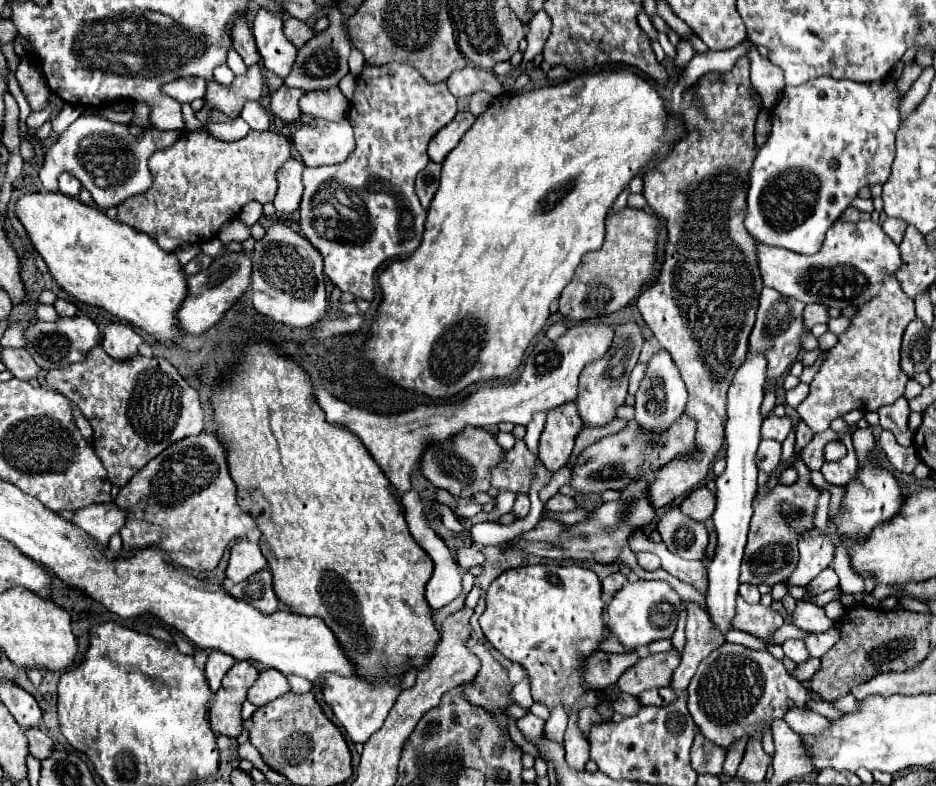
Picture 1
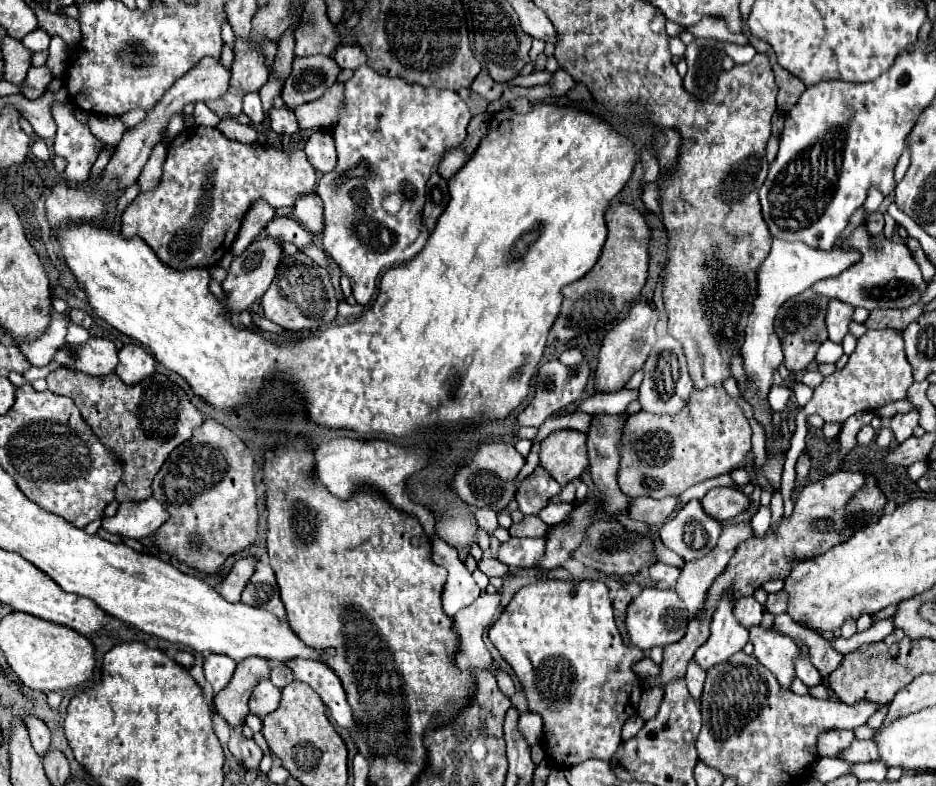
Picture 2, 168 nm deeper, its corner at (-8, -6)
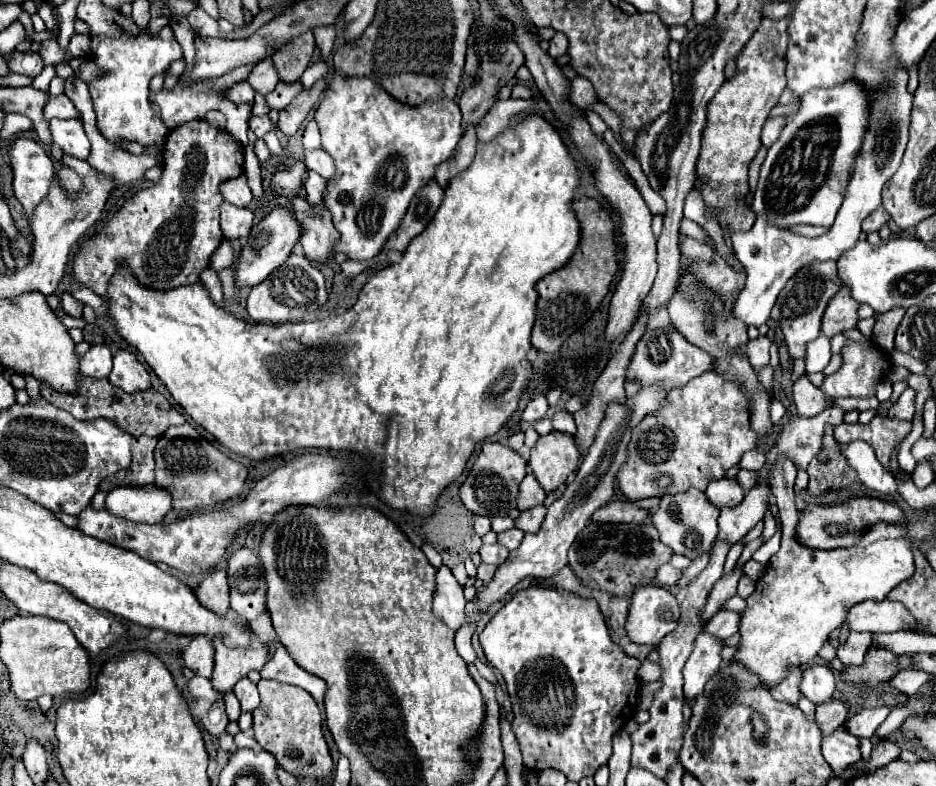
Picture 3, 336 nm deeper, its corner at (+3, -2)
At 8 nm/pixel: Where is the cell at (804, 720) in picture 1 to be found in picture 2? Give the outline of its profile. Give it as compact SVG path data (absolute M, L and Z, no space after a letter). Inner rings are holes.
M826 731L818 737L818 753L822 757L840 757L854 741L854 731Z

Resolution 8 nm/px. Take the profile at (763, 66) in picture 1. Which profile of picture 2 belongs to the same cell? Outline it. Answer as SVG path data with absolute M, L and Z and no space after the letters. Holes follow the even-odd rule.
M704 17L700 23L688 27L688 31L694 33L694 37L712 37L712 39L728 41L728 43L748 45L746 35L744 33L732 33L722 17Z

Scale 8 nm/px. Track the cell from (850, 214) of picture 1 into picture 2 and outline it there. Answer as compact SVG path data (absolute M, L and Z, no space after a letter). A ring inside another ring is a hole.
M872 213L868 217L868 221L866 221L866 227L868 227L868 231L870 231L872 237L880 235L882 229L884 229L884 217L882 217L882 213Z

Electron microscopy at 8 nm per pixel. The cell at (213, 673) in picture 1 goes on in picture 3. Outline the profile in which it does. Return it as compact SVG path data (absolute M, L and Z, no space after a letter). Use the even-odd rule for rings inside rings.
M193 639L185 649L183 649L183 659L185 665L195 673L205 679L211 679L213 675L213 645L207 639Z

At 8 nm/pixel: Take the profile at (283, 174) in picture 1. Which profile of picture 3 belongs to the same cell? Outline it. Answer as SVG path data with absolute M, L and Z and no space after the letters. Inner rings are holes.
M313 205L313 211L303 213L301 223L301 247L305 257L311 261L325 263L333 255L333 239L337 239L337 229L331 223L327 209Z

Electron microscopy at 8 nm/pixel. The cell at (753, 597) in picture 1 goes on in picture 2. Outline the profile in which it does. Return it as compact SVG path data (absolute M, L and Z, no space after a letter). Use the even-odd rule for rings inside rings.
M742 597L736 603L736 619L740 619L740 623L744 623L744 627L754 627L762 621L764 615L764 607L754 599L754 597Z

